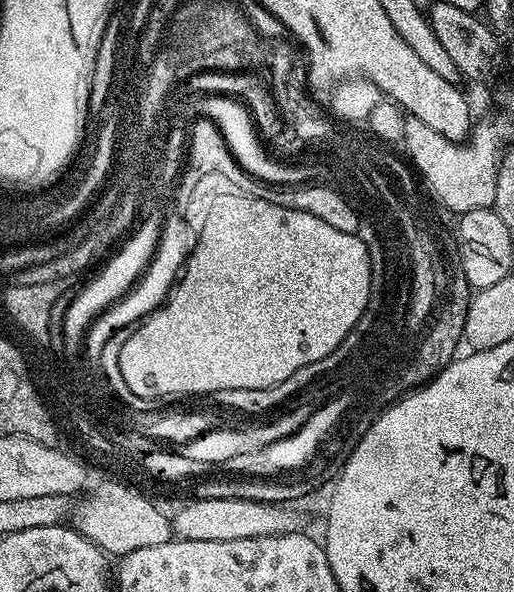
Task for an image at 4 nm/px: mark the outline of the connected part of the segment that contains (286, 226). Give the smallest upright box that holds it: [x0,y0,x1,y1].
[120,192,370,400]

